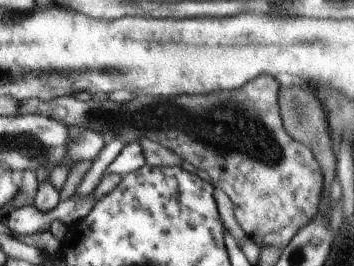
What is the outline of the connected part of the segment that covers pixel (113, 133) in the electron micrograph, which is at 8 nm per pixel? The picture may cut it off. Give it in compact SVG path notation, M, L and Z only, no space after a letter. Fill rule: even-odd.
M256 76L242 88L230 92L212 94L191 94L178 96L143 96L126 103L116 103L109 99L89 101L77 97L64 97L43 101L28 99L20 104L18 116L43 114L63 121L71 127L90 128L104 134L106 142L120 138L124 144L132 144L149 138L155 143L175 151L182 160L194 168L208 174L210 184L228 196L232 202L234 218L242 232L260 247L275 246L282 248L292 236L306 226L306 222L316 214L320 202L322 174L312 154L293 138L288 136L282 124L279 108L276 106L278 84L270 76Z

